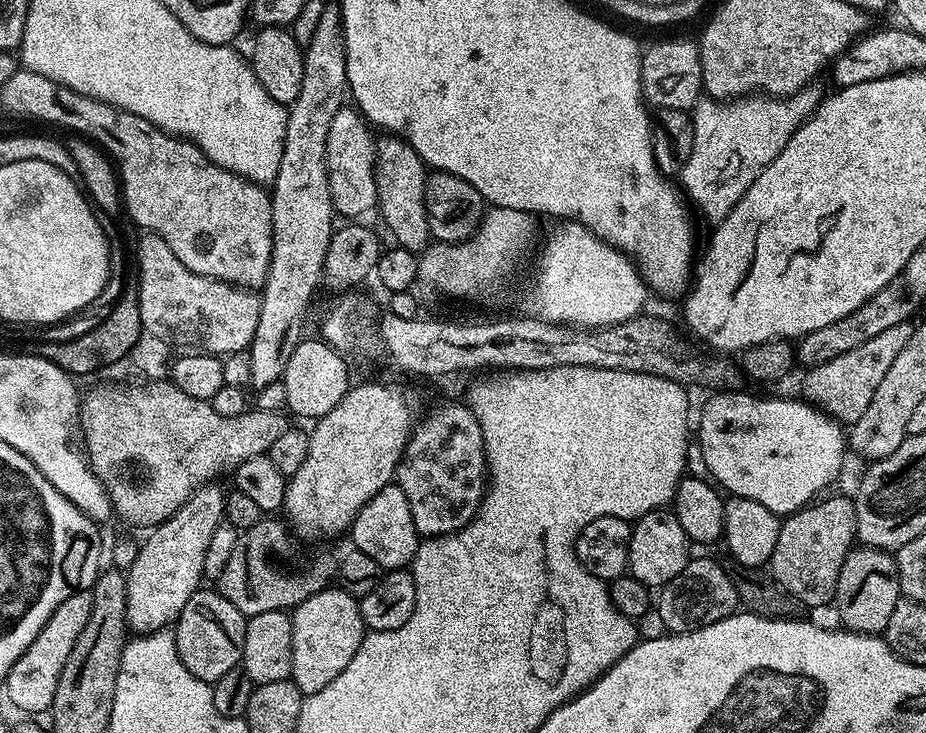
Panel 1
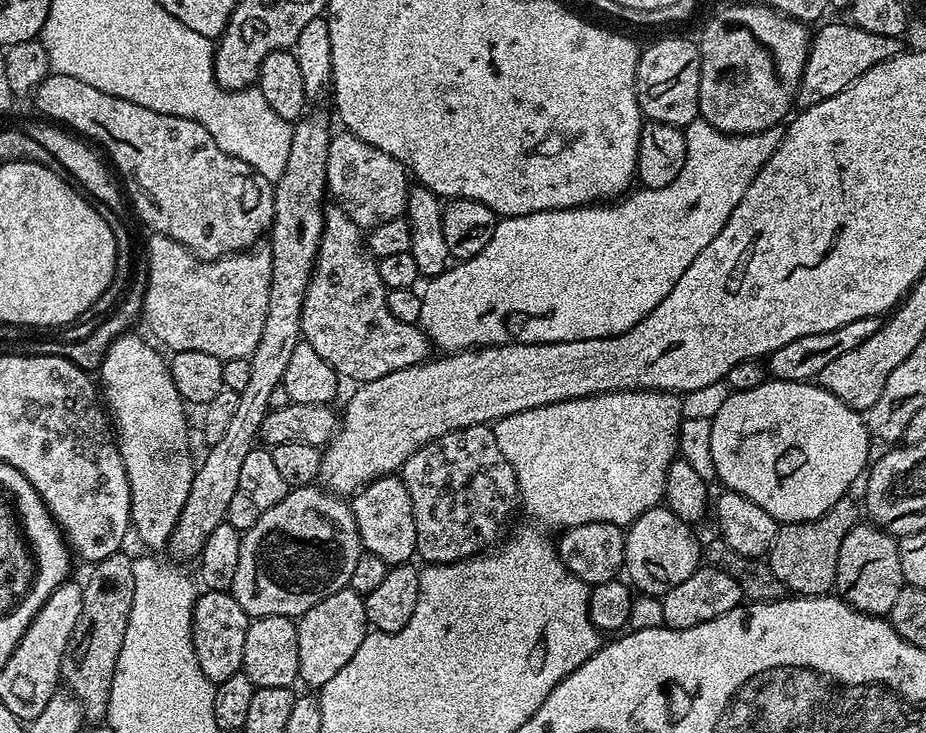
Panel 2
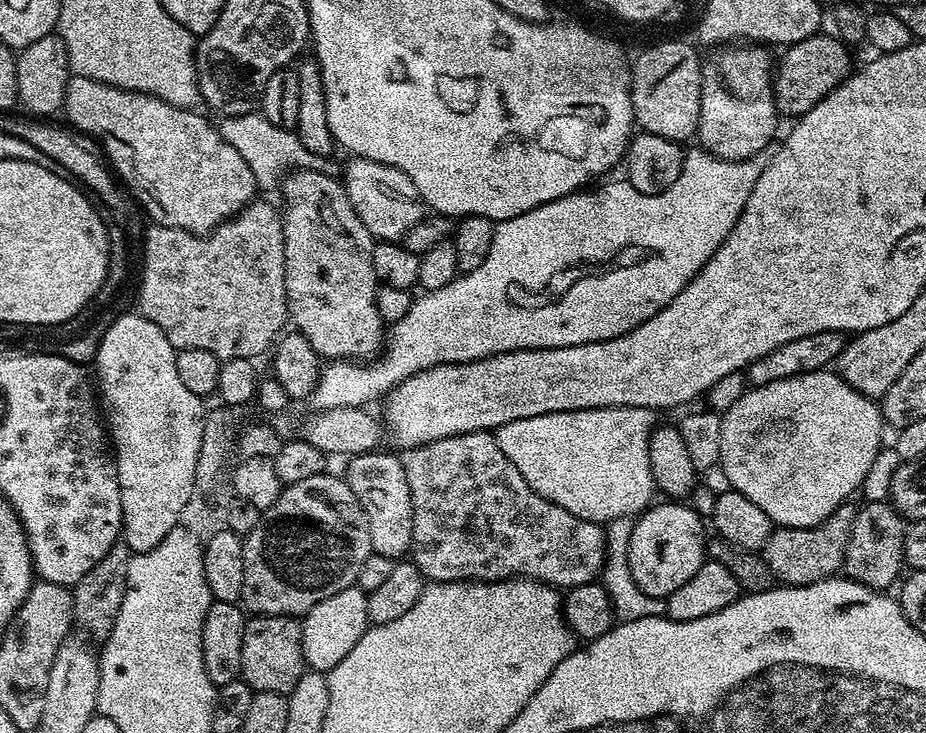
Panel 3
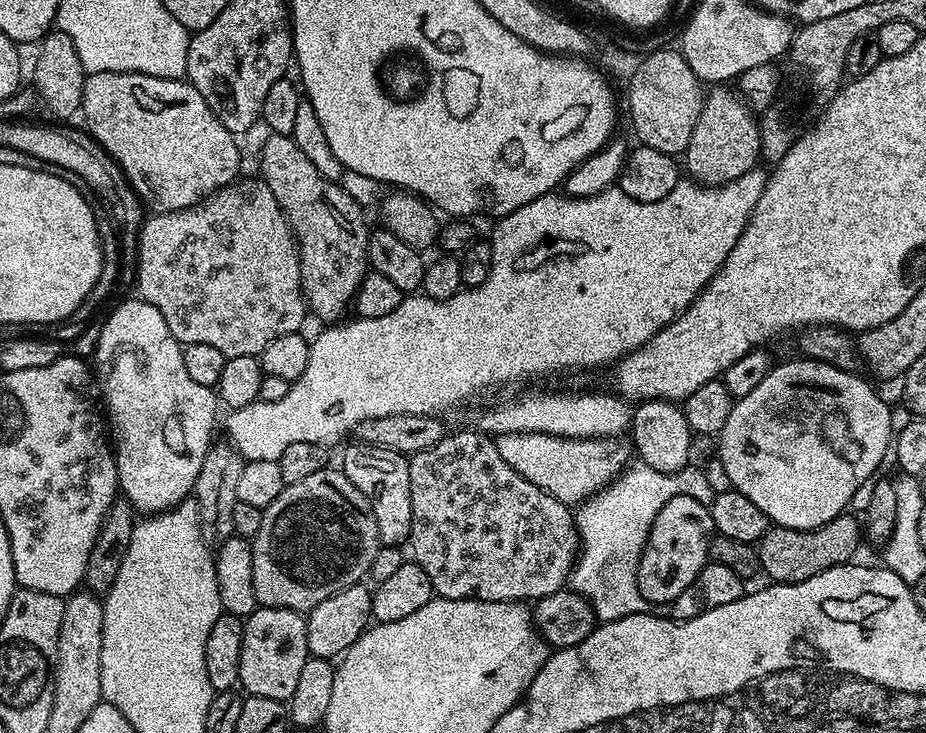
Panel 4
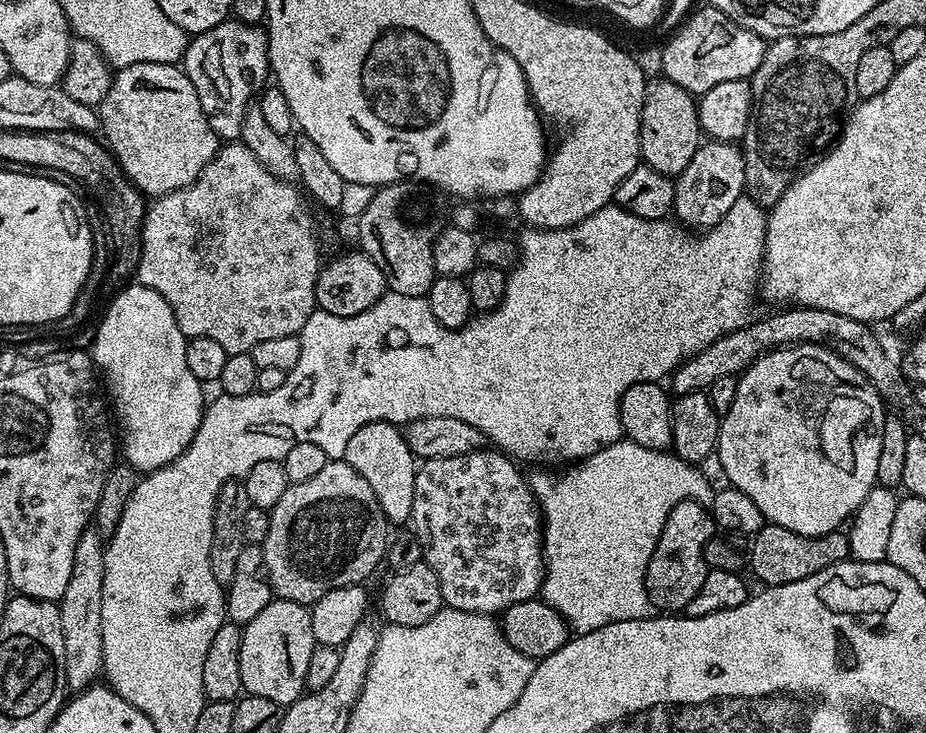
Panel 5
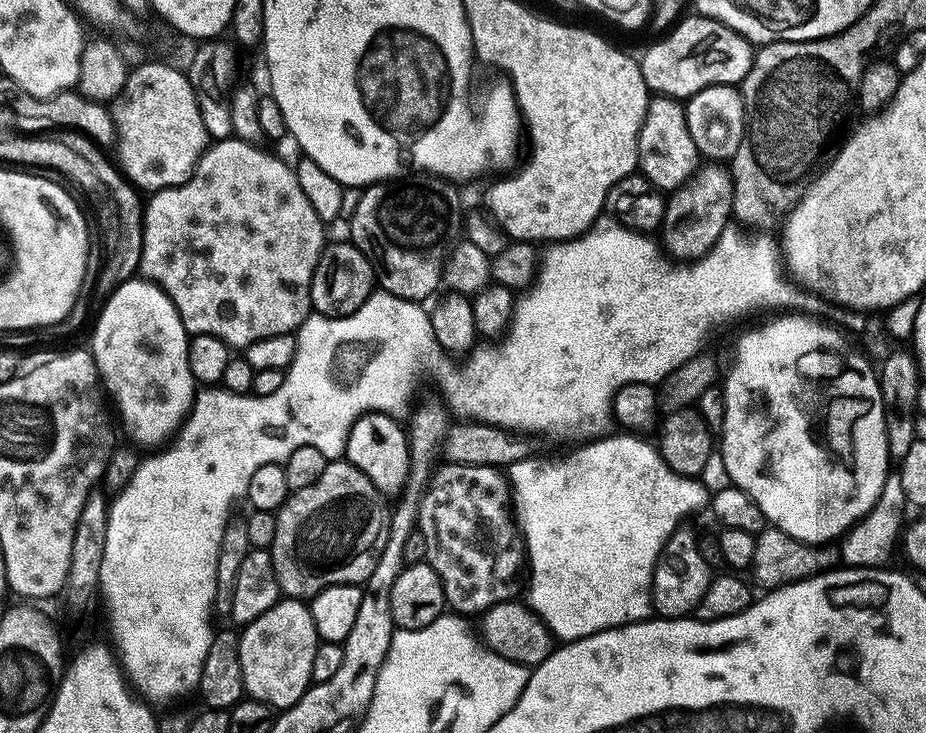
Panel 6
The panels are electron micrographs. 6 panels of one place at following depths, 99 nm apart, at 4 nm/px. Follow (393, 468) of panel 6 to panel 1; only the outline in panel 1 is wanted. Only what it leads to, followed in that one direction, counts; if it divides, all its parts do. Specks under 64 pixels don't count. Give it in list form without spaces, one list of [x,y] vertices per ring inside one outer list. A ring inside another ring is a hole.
[[[395,482],[378,490],[378,494],[374,494],[374,498],[370,498],[370,502],[360,508],[350,529],[351,536],[351,547],[374,558],[374,562],[383,570],[400,570],[411,565],[416,553],[418,533],[414,518],[410,518],[410,505],[406,503],[406,494],[402,494]]]

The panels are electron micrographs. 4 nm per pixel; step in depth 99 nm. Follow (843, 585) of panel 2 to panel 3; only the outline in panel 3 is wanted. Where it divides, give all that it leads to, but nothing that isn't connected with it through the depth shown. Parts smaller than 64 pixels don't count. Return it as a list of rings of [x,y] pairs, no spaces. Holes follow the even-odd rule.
[[[872,500],[869,504],[860,504],[856,510],[856,517],[850,526],[850,538],[846,546],[844,555],[843,575],[849,580],[856,580],[860,584],[865,584],[867,588],[873,590],[891,589],[891,584],[895,585],[901,579],[904,562],[904,533],[906,531],[906,521],[891,503],[880,500]]]

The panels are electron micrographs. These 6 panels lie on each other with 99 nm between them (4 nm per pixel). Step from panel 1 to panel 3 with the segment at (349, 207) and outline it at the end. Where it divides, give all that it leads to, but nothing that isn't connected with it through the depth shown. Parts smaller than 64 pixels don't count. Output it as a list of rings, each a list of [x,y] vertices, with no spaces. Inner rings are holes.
[[[352,156],[344,168],[342,183],[350,198],[350,206],[354,206],[354,214],[362,218],[366,230],[370,230],[373,238],[380,242],[400,242],[413,226],[426,216],[426,205],[418,190],[414,190],[414,182],[402,174],[394,166],[386,166],[382,162],[367,160],[361,156]]]

